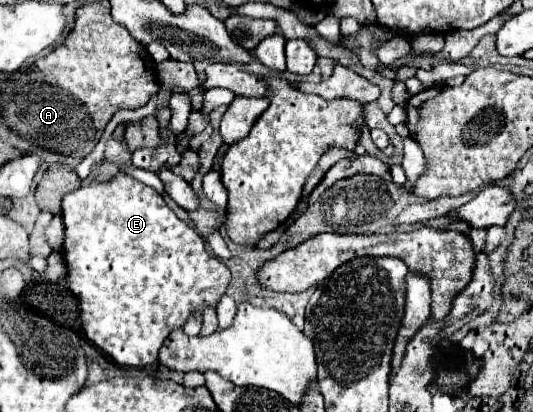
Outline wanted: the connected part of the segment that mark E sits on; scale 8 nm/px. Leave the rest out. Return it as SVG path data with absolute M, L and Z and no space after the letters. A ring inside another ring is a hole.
M118 172L110 182L88 184L88 186L82 186L82 188L66 194L64 200L62 200L62 218L64 218L64 226L66 226L66 232L64 232L64 260L68 264L66 282L68 282L68 288L74 292L74 296L78 298L84 332L86 332L88 340L92 344L96 344L96 348L106 352L118 366L136 366L136 368L140 368L140 366L156 362L158 360L158 350L164 344L164 340L168 338L170 330L184 326L184 322L190 318L190 312L194 308L198 308L202 312L202 308L206 304L216 306L220 296L226 292L226 286L230 282L230 270L216 256L210 256L206 252L204 240L200 238L200 234L194 228L190 228L188 224L184 224L180 218L176 218L176 214L166 206L166 202L162 200L162 196L154 188L150 188L150 186L146 186L142 182L136 182L128 174Z

